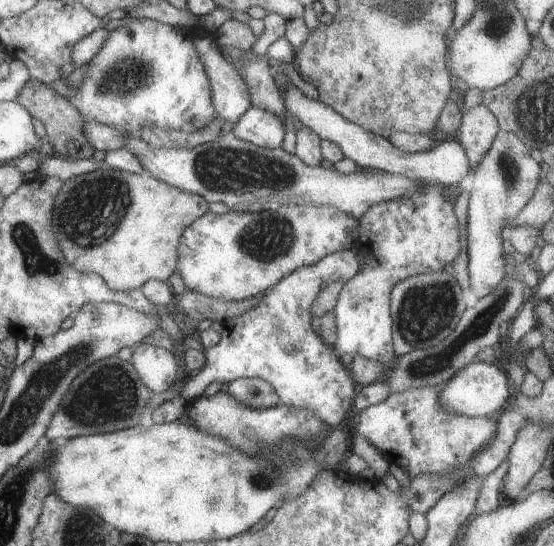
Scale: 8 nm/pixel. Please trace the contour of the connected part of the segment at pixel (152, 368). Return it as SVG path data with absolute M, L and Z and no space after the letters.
M140 343L129 361L153 394L163 393L177 382L178 364L169 350Z

